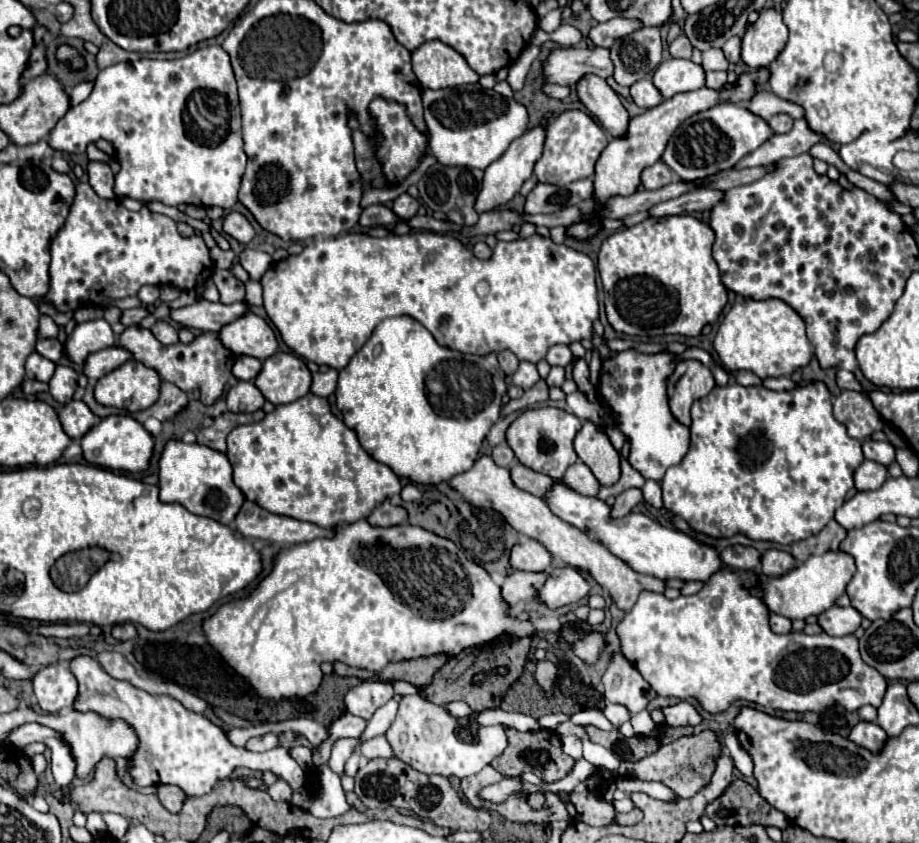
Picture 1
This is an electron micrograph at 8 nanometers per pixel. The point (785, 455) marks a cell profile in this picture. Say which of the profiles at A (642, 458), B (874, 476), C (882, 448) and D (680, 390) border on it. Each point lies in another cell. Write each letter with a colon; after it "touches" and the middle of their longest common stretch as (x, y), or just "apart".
A: touches (682, 457)
B: touches (854, 471)
C: touches (861, 450)
D: touches (694, 401)

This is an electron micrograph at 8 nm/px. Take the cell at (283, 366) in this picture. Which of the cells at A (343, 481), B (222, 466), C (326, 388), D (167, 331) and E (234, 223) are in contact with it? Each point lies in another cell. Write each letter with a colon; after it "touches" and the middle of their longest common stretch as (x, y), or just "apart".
A: touches (293, 401)
B: apart
C: touches (311, 382)
D: apart
E: apart

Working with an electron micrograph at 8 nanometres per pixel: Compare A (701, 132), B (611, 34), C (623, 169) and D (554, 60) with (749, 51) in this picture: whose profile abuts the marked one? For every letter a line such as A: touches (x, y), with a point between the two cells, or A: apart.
A: apart
B: apart
C: touches (759, 67)
D: apart

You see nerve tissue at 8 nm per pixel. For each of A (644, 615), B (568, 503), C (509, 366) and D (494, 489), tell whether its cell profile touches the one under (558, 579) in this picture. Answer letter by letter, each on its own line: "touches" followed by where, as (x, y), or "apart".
A: apart
B: apart
C: apart
D: touches (576, 568)

